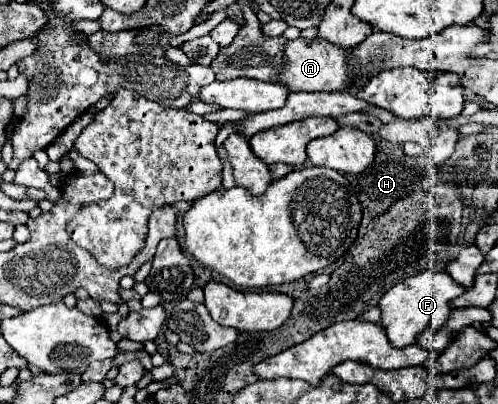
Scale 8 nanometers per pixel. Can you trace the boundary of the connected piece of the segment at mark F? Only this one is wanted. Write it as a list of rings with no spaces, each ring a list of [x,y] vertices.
[[[426,270],[422,274],[416,274],[412,278],[406,278],[404,282],[398,282],[392,286],[380,300],[378,308],[382,312],[382,328],[386,330],[388,342],[394,348],[404,348],[416,342],[416,338],[428,328],[442,328],[444,322],[450,316],[450,302],[460,296],[464,288],[454,282],[446,272],[440,270]]]

